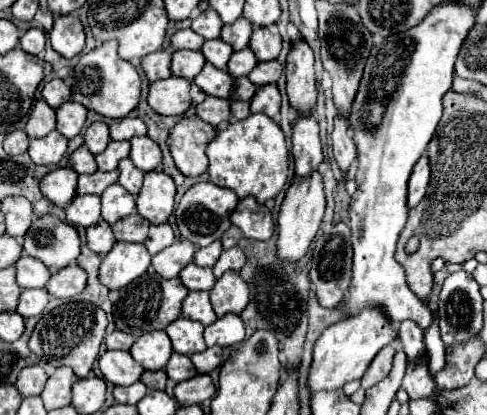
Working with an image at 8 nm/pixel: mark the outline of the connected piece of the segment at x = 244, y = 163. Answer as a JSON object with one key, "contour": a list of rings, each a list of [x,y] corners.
{"contour":[[[262,113],[250,115],[244,121],[232,121],[220,129],[210,141],[206,155],[210,159],[210,181],[218,187],[232,189],[238,199],[252,195],[258,203],[266,203],[282,191],[288,177],[288,149],[284,131],[274,119]]]}

